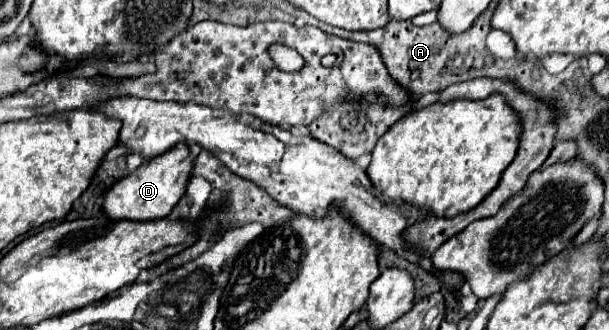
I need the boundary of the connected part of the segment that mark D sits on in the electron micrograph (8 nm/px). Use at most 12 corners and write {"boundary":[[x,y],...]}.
{"boundary":[[173,148],[117,180],[101,212],[111,220],[169,216],[193,160]]}

